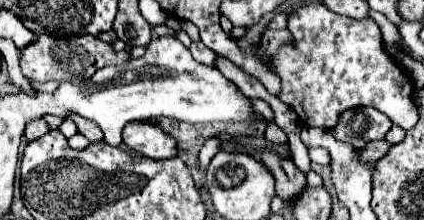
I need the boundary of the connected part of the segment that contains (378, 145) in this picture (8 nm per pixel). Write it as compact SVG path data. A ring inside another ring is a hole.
M378 140L368 143L361 151L361 159L365 163L375 163L381 159L391 148L391 144L386 140Z

